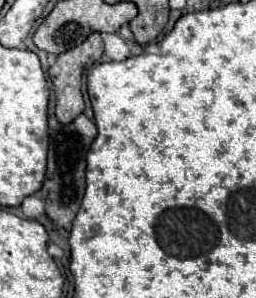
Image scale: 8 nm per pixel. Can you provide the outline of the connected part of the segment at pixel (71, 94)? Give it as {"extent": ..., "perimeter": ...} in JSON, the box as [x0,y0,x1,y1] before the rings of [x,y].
{"extent":[49,32,103,124],"perimeter":[[[99,32],[89,34],[89,38],[73,50],[67,50],[49,68],[49,76],[57,94],[57,120],[61,124],[73,122],[83,110],[85,100],[81,92],[81,74],[85,62],[97,62],[103,54],[103,38]]]}

